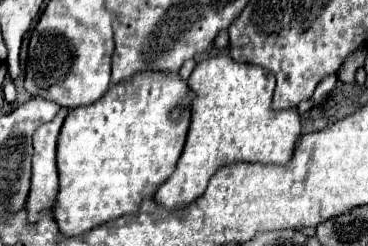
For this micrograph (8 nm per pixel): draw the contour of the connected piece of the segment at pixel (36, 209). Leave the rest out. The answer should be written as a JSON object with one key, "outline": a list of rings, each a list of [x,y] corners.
{"outline":[[[62,108],[54,122],[42,124],[34,132],[34,158],[32,158],[32,186],[28,196],[28,222],[38,222],[44,210],[52,208],[58,194],[58,170],[56,170],[56,142],[58,132],[68,116],[68,108]]]}

